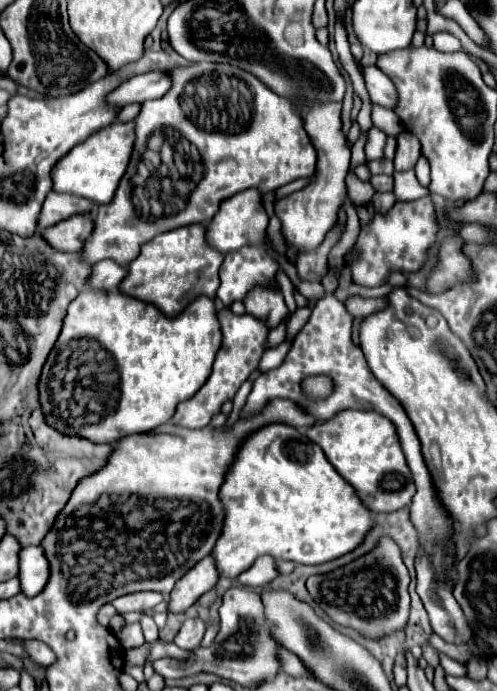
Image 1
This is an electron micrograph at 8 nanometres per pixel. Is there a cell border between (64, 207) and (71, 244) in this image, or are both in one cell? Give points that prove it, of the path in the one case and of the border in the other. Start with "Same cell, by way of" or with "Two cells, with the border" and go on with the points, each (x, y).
Two cells, with the border (41, 231), (44, 231), (45, 227), (55, 226), (56, 224), (58, 224), (58, 222), (63, 222), (64, 220), (73, 217), (74, 214), (94, 211)

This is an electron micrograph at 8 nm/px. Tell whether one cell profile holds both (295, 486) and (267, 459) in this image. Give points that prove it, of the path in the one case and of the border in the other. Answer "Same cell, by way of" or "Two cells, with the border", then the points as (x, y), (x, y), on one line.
Same cell, by way of (282, 471)

